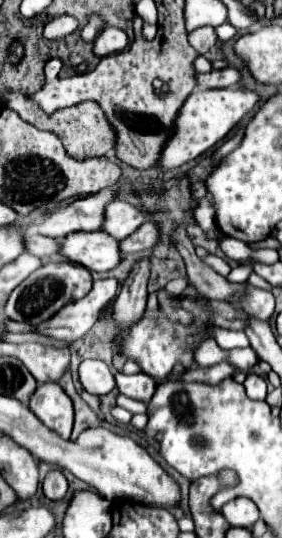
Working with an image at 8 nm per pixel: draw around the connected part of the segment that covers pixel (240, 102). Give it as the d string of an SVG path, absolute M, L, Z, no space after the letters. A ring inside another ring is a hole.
M195 89L181 107L181 113L177 115L177 133L171 137L169 145L165 147L165 153L161 153L159 167L179 167L207 153L219 141L223 141L229 135L229 131L235 125L239 125L245 119L245 115L253 111L255 105L259 105L259 101L259 93L247 89Z

